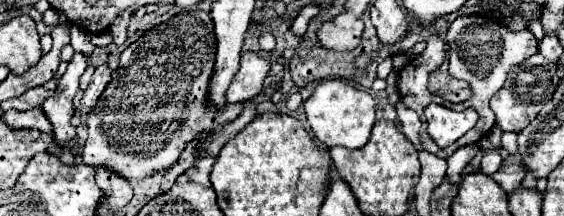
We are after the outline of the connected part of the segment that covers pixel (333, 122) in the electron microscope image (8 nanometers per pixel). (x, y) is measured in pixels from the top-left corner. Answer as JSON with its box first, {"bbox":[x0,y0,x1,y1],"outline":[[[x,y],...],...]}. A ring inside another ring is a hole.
{"bbox":[304,80,376,148],"outline":[[[324,80],[320,82],[312,96],[304,102],[306,120],[314,132],[314,136],[324,142],[328,148],[344,146],[344,148],[362,148],[372,132],[376,122],[376,102],[370,92],[358,90],[342,80]]]}

